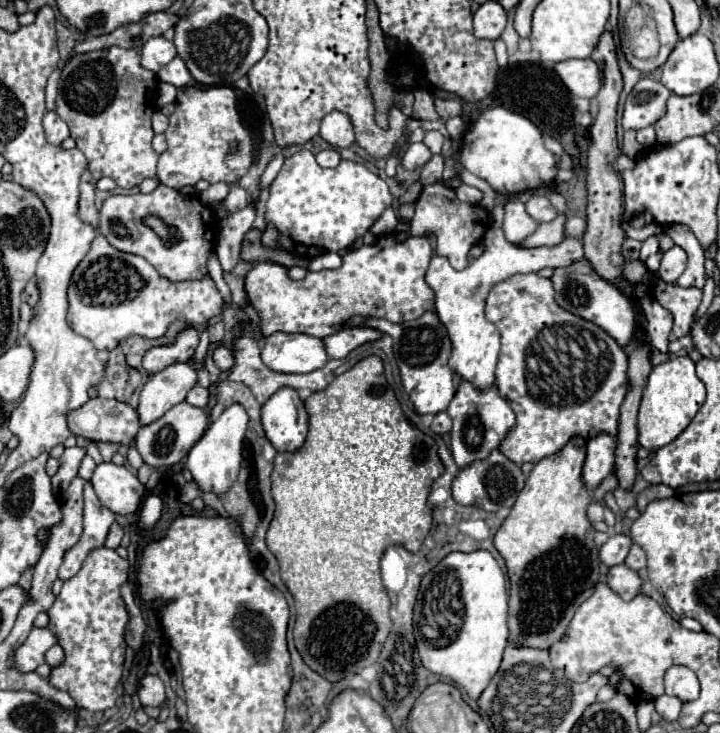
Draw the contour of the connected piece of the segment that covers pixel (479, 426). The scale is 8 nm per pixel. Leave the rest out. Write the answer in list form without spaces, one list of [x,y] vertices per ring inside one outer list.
[[[464,381],[458,385],[454,399],[448,405],[448,415],[452,419],[452,457],[458,467],[464,467],[476,459],[486,459],[492,449],[498,449],[500,441],[506,437],[510,427],[514,427],[516,417],[510,409],[508,401],[500,397],[498,387],[492,385],[488,389],[476,389],[470,381]]]

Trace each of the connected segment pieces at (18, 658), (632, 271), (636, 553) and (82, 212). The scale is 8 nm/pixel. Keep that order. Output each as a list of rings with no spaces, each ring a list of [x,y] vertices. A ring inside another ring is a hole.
[[[34,627],[28,635],[28,639],[16,649],[14,653],[14,661],[16,661],[16,669],[20,673],[30,673],[36,671],[42,663],[44,663],[44,653],[56,645],[58,639],[52,631],[48,629],[40,629]]]
[[[624,261],[622,265],[622,277],[632,285],[642,283],[644,273],[646,273],[646,265],[642,261]]]
[[[632,545],[630,553],[628,553],[628,559],[626,559],[624,563],[626,563],[630,569],[638,571],[638,569],[646,567],[646,555],[644,555],[644,551],[642,551],[638,545]]]
[[[80,183],[80,203],[78,203],[78,215],[84,223],[98,229],[98,209],[94,205],[94,185],[92,183]]]

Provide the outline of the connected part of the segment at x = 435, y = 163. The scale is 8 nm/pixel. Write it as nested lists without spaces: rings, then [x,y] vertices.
[[[434,155],[420,171],[420,183],[422,185],[430,185],[430,183],[438,183],[442,179],[442,169],[444,169],[444,159],[442,155]]]

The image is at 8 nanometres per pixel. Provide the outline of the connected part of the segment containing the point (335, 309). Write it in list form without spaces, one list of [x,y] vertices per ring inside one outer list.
[[[380,235],[374,245],[362,245],[360,249],[350,249],[344,255],[344,263],[340,269],[328,269],[328,271],[318,271],[318,273],[306,273],[302,281],[292,281],[288,277],[288,269],[276,263],[256,263],[252,271],[246,277],[246,293],[250,297],[250,303],[258,309],[260,319],[262,319],[262,333],[268,337],[276,331],[284,333],[306,333],[312,337],[326,337],[334,331],[340,329],[340,323],[354,317],[380,317],[388,319],[392,323],[404,323],[418,319],[422,313],[432,309],[434,303],[434,293],[424,281],[424,273],[428,269],[432,257],[432,247],[430,247],[430,237],[408,237],[406,241],[396,241],[396,237],[390,235]]]

